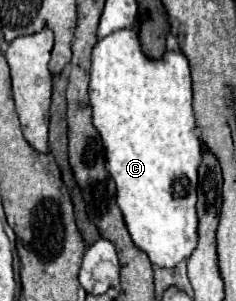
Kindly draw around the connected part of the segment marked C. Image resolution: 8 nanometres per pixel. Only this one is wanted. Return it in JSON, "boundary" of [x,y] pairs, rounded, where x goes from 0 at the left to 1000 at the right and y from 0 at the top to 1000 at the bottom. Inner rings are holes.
{"boundary":[[[568,96],[483,103],[424,130],[390,169],[381,355],[390,409],[449,502],[449,561],[492,608],[492,668],[568,814],[627,847],[644,880],[703,894],[746,887],[771,860],[814,847],[839,801],[831,615],[856,535],[856,475],[822,409],[814,276],[788,189],[763,169],[703,169],[669,203],[627,196],[602,176]]]}

